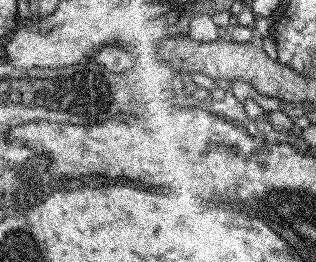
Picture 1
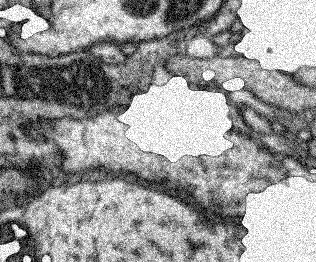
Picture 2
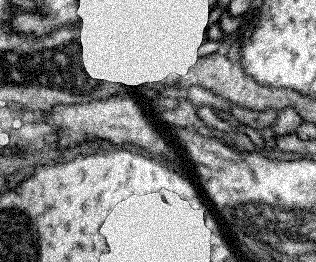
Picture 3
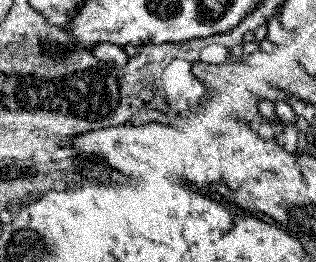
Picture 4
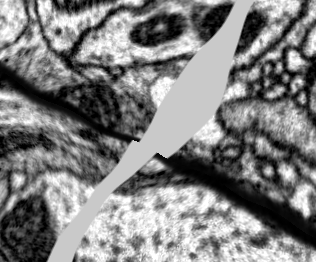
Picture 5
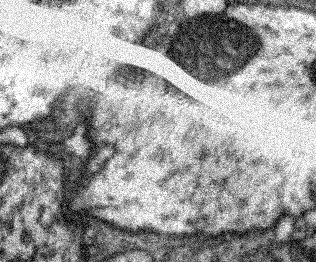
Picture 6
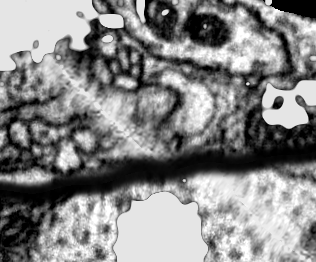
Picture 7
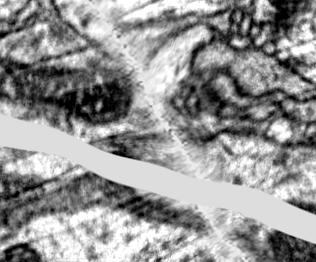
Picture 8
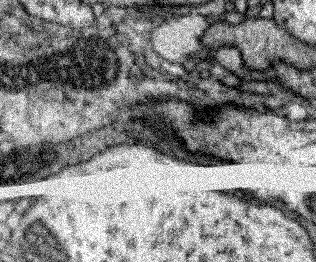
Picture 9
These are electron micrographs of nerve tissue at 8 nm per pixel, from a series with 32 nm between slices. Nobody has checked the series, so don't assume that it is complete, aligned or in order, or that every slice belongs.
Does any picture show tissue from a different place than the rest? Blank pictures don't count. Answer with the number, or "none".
6

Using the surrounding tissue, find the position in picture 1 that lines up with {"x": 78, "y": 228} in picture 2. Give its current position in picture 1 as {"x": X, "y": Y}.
{"x": 93, "y": 235}

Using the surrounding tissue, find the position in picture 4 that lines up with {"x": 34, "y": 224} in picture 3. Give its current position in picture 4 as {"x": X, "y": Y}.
{"x": 53, "y": 248}

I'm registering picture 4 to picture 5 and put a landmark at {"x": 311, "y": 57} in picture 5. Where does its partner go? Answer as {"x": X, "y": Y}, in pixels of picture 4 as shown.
{"x": 294, "y": 28}

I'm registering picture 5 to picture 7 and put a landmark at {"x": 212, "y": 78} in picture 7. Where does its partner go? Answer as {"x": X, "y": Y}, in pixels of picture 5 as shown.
{"x": 151, "y": 71}

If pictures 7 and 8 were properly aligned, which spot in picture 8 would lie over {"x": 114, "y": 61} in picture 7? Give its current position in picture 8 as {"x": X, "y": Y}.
{"x": 256, "y": 24}

